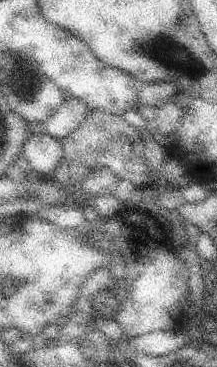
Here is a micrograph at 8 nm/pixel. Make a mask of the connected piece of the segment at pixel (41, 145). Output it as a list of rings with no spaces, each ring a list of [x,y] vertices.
[[[31,133],[23,143],[23,155],[33,167],[33,177],[53,179],[53,173],[63,157],[63,145],[49,133]]]

